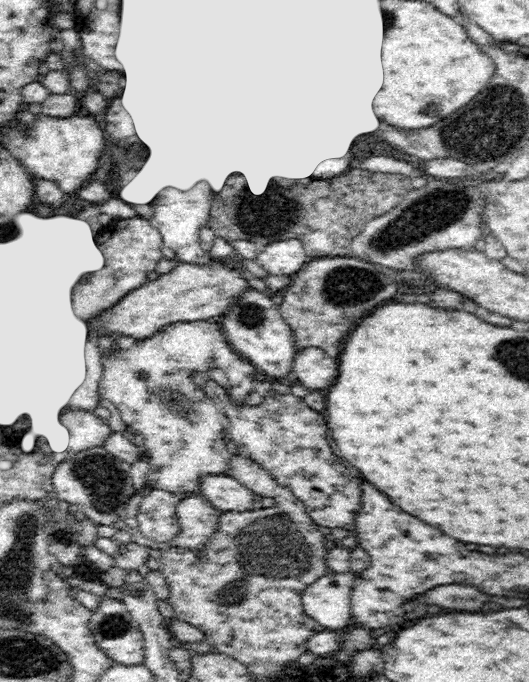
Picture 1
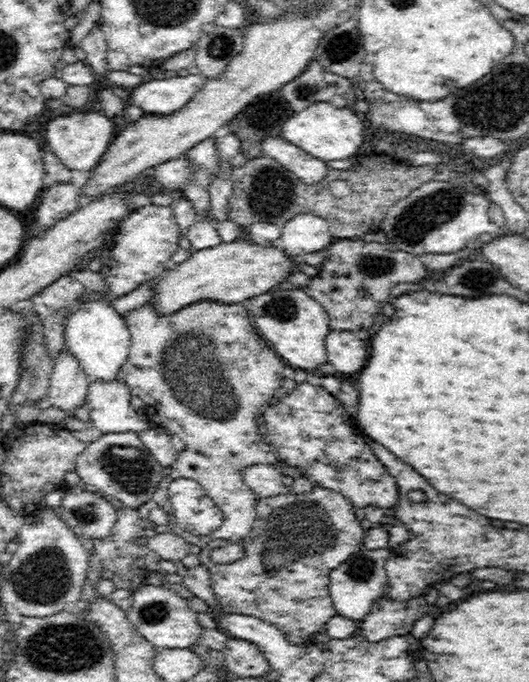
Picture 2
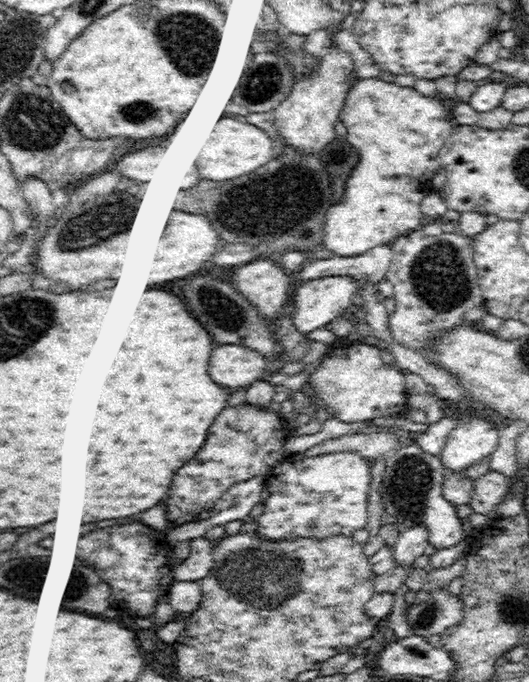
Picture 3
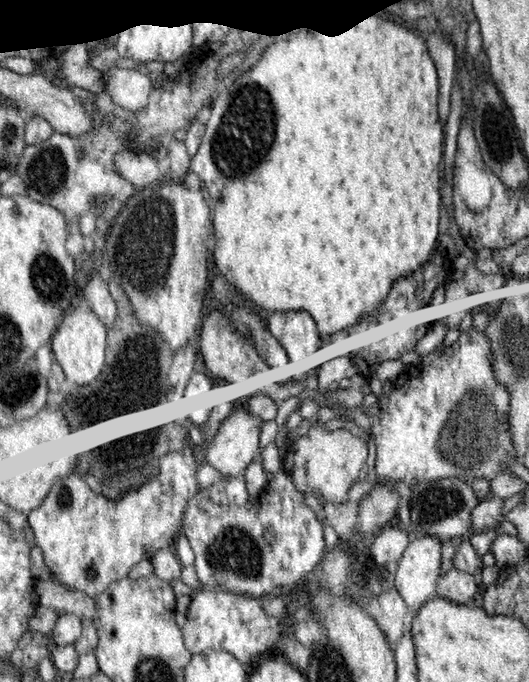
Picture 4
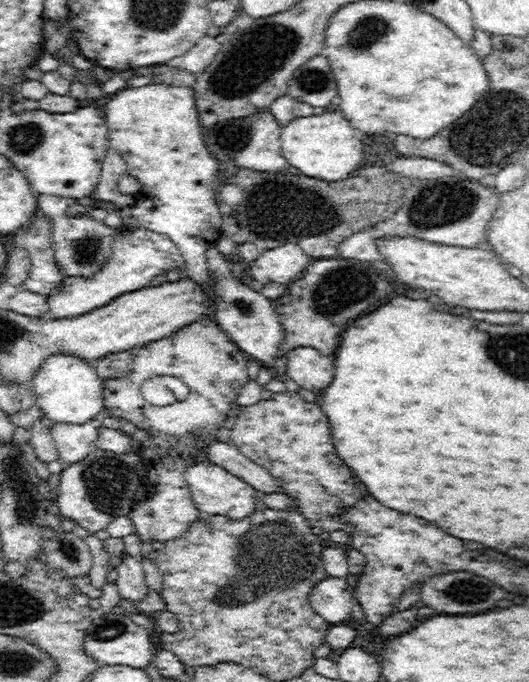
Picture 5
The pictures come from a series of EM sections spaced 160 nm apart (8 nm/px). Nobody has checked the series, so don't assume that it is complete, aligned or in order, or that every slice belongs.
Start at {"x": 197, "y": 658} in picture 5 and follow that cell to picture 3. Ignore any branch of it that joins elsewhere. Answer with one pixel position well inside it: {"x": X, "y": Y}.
{"x": 266, "y": 611}

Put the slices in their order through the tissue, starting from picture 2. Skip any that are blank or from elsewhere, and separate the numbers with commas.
2, 1, 5, 3, 4

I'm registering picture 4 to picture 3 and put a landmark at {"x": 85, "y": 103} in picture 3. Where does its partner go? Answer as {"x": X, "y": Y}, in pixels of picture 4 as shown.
{"x": 27, "y": 226}

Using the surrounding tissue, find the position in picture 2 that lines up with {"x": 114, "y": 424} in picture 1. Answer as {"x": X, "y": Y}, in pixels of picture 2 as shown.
{"x": 141, "y": 413}

